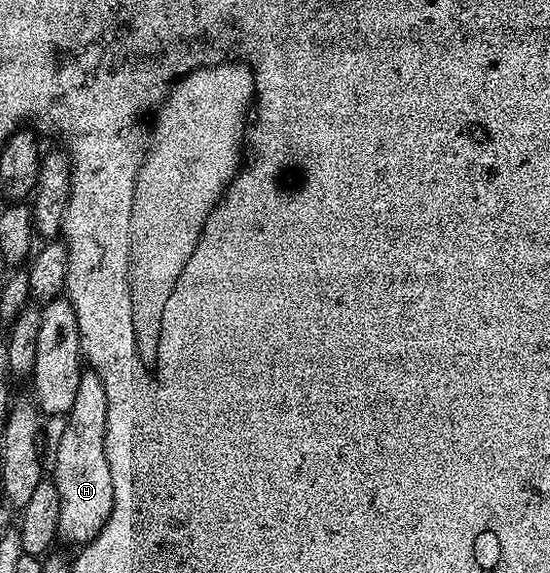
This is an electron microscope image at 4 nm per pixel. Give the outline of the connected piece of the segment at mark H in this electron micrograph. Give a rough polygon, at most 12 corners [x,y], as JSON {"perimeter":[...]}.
{"perimeter":[[83,371],[52,479],[61,543],[97,540],[114,513],[108,394]]}

